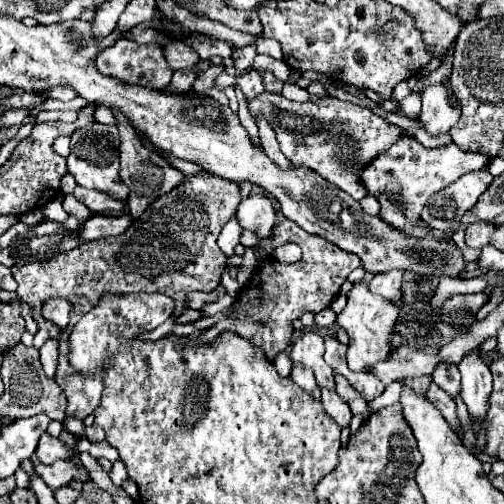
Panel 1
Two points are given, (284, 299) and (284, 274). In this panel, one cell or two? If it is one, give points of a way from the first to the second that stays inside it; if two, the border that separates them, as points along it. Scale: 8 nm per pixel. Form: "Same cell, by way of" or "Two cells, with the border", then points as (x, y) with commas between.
Same cell, by way of (282, 287)

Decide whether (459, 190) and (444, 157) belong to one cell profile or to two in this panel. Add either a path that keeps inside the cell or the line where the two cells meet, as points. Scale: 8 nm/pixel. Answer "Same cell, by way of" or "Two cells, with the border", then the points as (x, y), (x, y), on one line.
Two cells, with the border (421, 220), (420, 213), (434, 193), (438, 193), (444, 187), (451, 185), (466, 173), (488, 170)

